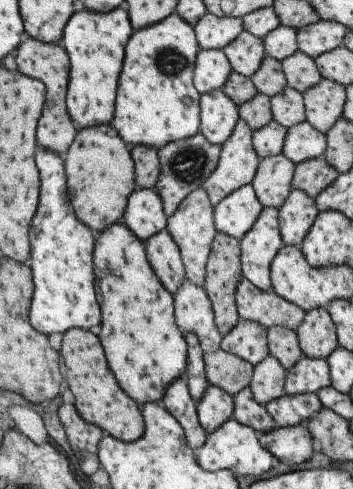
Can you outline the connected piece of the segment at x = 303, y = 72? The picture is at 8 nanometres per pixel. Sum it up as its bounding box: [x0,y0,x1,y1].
[281,51,323,93]

